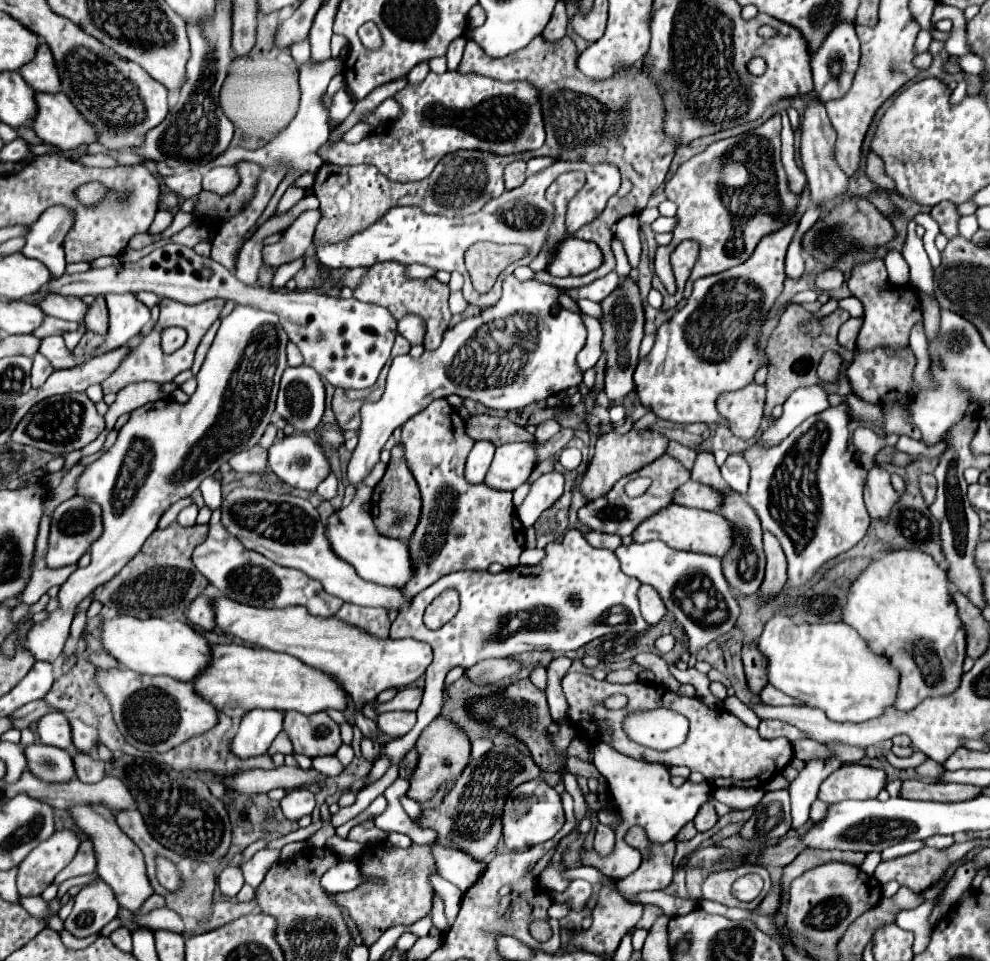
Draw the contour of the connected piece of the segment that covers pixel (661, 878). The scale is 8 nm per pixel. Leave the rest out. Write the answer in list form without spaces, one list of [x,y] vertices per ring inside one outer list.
[[[631,828],[625,836],[625,842],[641,850],[643,862],[641,866],[629,874],[627,878],[617,882],[619,892],[627,900],[635,900],[641,892],[665,890],[673,882],[675,868],[673,858],[676,851],[676,841],[667,844],[651,844],[641,828]]]

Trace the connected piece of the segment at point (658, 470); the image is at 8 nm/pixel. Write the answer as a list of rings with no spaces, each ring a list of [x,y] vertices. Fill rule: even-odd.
[[[663,454],[661,458],[657,458],[655,462],[647,464],[645,468],[621,478],[603,498],[599,500],[593,500],[593,502],[587,502],[581,510],[579,510],[579,520],[581,524],[585,524],[589,530],[597,530],[597,532],[607,532],[607,534],[619,534],[619,536],[629,536],[637,526],[639,522],[647,520],[649,514],[657,514],[659,510],[667,508],[669,504],[673,504],[673,496],[675,496],[675,490],[685,484],[689,480],[691,472],[687,468],[683,468],[681,462],[677,462],[675,458],[671,458],[669,454]],[[639,476],[649,476],[653,480],[653,484],[647,488],[645,494],[641,494],[639,498],[629,498],[625,494],[625,484],[629,480],[635,480]]]

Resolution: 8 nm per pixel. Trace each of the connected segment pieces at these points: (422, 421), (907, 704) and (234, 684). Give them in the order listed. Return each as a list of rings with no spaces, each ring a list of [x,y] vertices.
[[[439,398],[409,418],[401,430],[405,458],[423,498],[419,524],[409,540],[415,576],[401,590],[407,596],[415,596],[445,574],[457,570],[487,570],[493,562],[515,568],[519,554],[525,550],[525,528],[513,508],[513,494],[465,482],[463,470],[473,442],[465,436],[465,422],[457,410]]]
[[[897,550],[877,558],[851,584],[847,592],[847,606],[843,610],[843,622],[853,626],[877,654],[885,654],[899,670],[901,682],[895,702],[897,710],[913,710],[919,702],[923,702],[923,698],[939,698],[959,688],[967,650],[967,630],[963,630],[963,622],[951,598],[947,572],[943,572],[929,554],[919,550]]]
[[[243,644],[213,646],[211,666],[197,676],[193,686],[203,698],[213,702],[219,712],[231,718],[243,718],[255,708],[297,710],[301,714],[315,714],[329,708],[343,712],[349,700],[343,686],[339,686],[331,674],[323,674],[323,670],[315,670],[289,654]]]

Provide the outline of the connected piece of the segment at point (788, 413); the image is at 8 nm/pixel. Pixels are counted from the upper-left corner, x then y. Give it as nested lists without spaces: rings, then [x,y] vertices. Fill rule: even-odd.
[[[809,386],[799,388],[791,394],[791,398],[783,404],[783,414],[775,422],[775,426],[767,428],[761,436],[761,444],[777,444],[783,438],[787,438],[805,418],[829,408],[827,394],[821,386]]]

